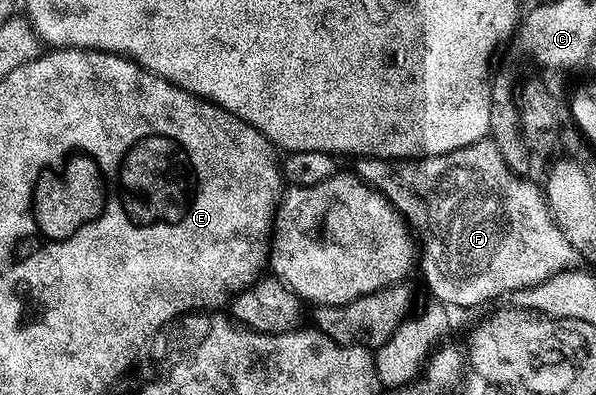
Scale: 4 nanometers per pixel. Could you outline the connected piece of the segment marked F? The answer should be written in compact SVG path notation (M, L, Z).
M491 140L429 158L361 158L355 164L356 177L380 193L418 235L418 246L422 251L418 270L424 273L424 282L436 297L433 299L445 307L480 306L499 294L512 296L577 265L578 251L552 217L543 189L537 183L535 186L519 178L516 175L519 173L502 160L502 154Z

